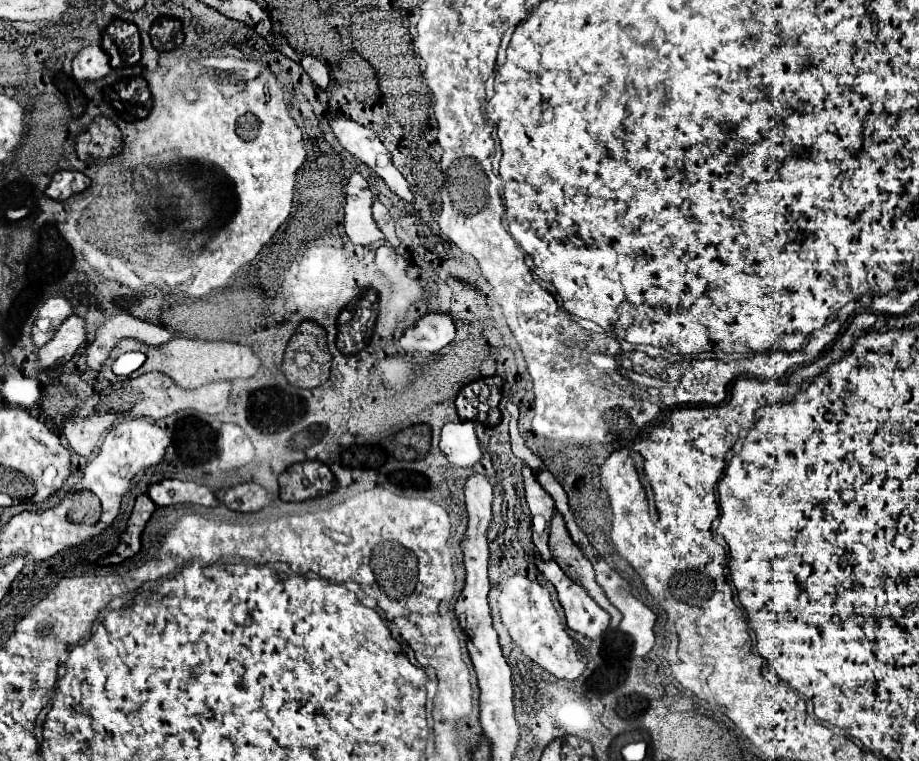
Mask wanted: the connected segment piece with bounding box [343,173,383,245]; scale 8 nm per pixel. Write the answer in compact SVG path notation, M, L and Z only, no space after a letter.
M359 173L353 175L351 179L351 189L355 189L355 199L349 199L345 203L345 233L355 245L373 245L383 241L383 233L375 225L371 217L371 205L373 205L373 195L369 191L369 185L365 177Z

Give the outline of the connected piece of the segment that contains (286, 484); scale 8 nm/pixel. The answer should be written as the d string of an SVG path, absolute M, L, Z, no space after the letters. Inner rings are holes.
M303 461L279 475L279 497L283 501L305 501L329 493L335 487L331 469L321 461Z

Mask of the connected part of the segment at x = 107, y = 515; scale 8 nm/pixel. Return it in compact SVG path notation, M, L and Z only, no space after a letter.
M127 419L107 433L107 437L105 437L99 453L95 455L95 459L91 459L81 469L83 475L81 475L81 481L79 481L79 487L89 489L89 493L93 491L93 495L99 499L99 505L103 507L101 519L97 523L107 523L109 525L117 517L121 497L127 493L131 477L135 473L159 463L163 459L169 443L171 443L171 437L161 427L149 423L147 419Z

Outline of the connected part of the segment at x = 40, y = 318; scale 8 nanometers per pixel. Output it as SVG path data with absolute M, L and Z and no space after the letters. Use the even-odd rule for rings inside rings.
M51 297L47 299L41 309L39 309L39 315L35 319L35 325L31 329L33 333L33 343L37 347L45 345L53 333L57 331L57 327L69 317L73 315L73 309L71 309L71 303L65 299L65 297Z

